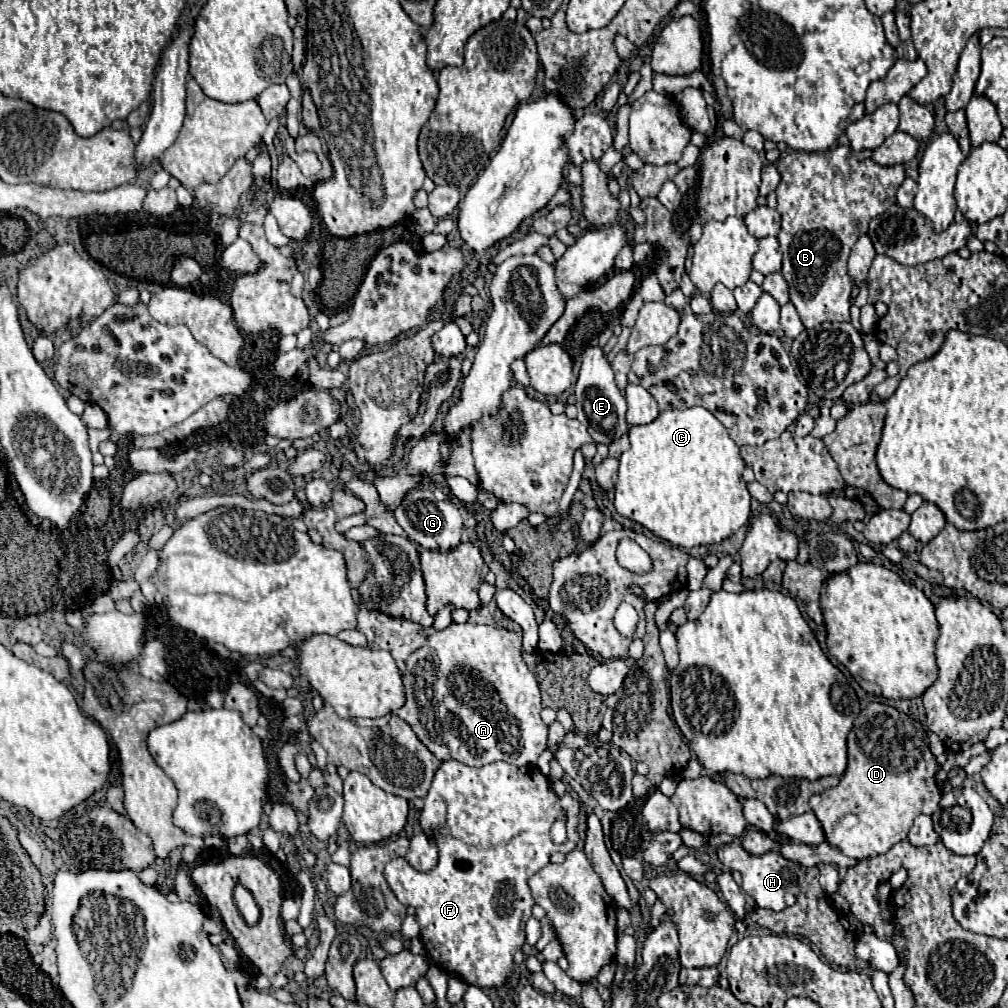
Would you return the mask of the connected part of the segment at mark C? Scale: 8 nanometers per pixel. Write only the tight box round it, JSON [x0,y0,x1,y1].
[617,408,751,548]

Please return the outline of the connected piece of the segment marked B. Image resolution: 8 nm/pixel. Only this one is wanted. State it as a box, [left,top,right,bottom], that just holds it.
[775,146,905,328]

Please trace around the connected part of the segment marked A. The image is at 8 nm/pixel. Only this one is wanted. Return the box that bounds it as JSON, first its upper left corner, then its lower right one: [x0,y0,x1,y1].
[393,624,547,766]

